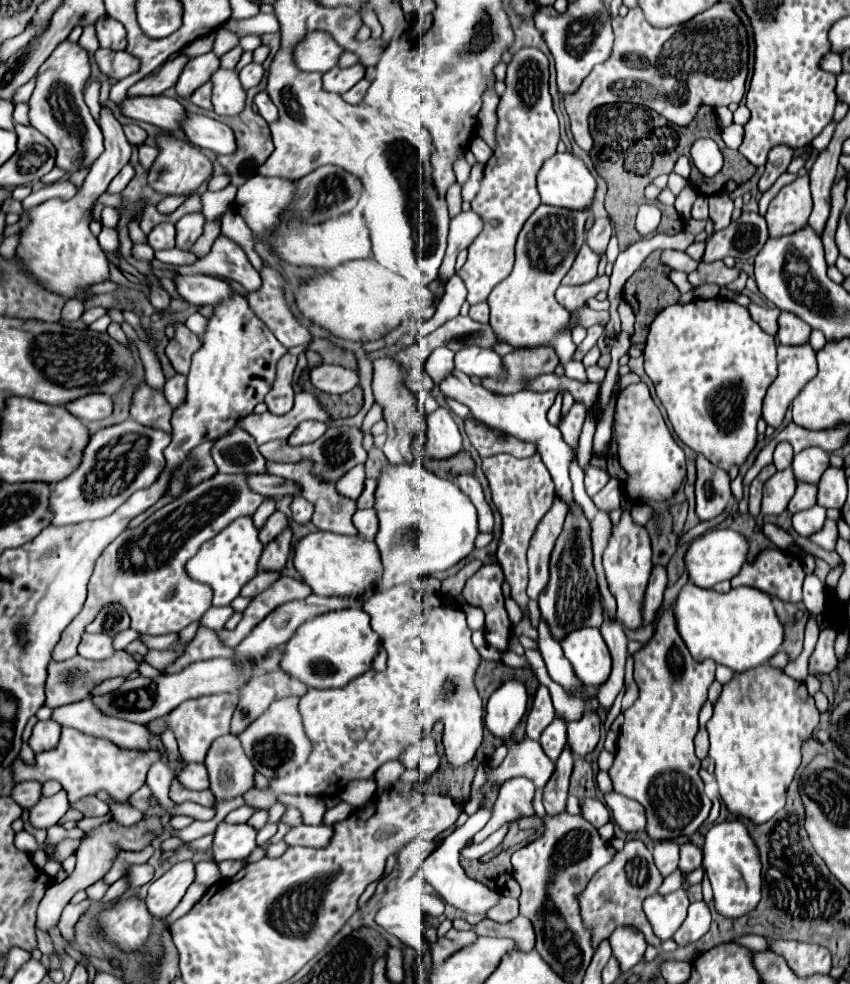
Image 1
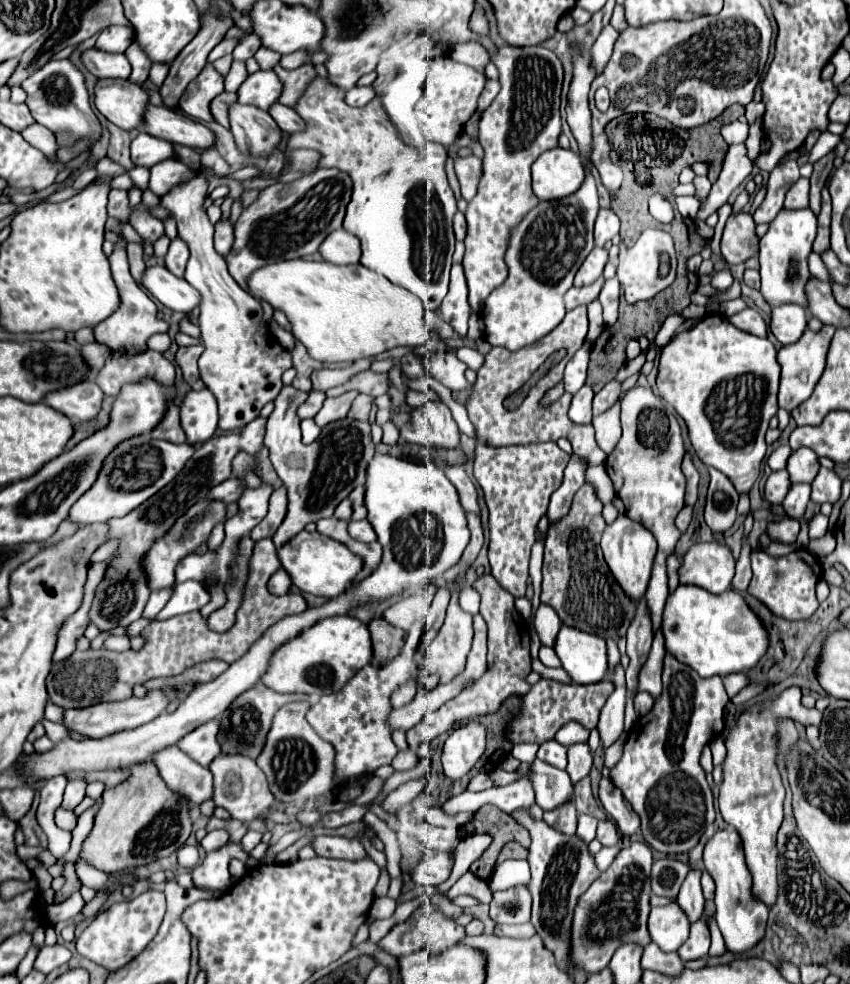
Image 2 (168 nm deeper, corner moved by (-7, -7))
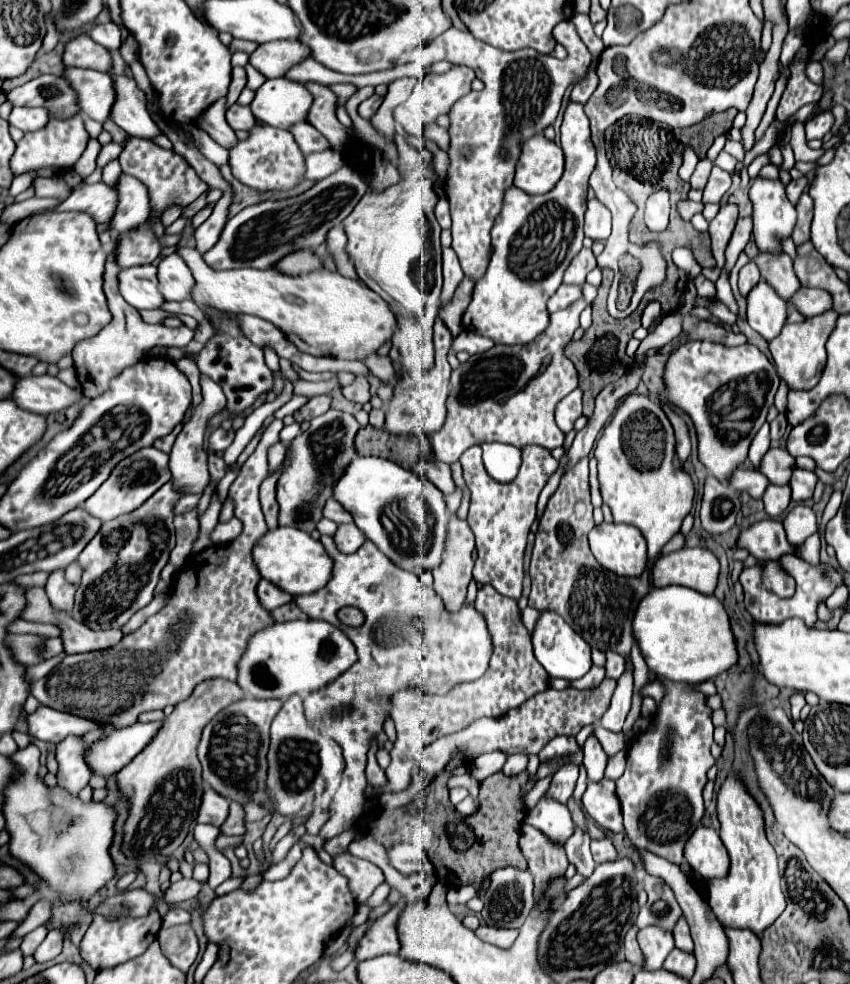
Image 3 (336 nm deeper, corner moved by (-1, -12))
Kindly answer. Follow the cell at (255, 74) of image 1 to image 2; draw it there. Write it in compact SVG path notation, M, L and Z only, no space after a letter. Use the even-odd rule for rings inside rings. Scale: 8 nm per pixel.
M257 71L247 77L237 95L243 105L253 105L269 111L269 107L279 101L281 93L283 83L273 71Z

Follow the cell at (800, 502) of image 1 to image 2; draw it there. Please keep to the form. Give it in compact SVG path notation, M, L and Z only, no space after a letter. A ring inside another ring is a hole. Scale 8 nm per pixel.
M795 483L791 485L791 489L787 491L787 497L783 499L781 507L785 509L785 513L793 519L803 519L805 507L809 503L809 495L811 495L811 487L807 483Z

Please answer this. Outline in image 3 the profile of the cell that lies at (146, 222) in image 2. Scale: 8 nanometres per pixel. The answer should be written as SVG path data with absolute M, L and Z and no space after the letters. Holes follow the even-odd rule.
M123 174L117 184L117 192L119 192L119 206L113 214L111 222L113 230L117 230L119 234L139 230L147 222L151 210L147 188L141 186L137 178Z

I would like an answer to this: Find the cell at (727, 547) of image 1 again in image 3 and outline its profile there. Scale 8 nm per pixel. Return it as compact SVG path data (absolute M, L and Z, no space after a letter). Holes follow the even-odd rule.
M681 548L679 552L659 556L653 568L657 588L679 584L701 594L713 594L719 580L719 560L707 548Z

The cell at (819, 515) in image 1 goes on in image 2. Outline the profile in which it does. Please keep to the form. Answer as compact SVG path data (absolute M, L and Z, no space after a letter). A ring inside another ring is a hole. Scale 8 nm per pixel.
M785 517L785 519L781 519L781 521L773 521L773 523L767 525L767 535L769 535L769 539L771 539L771 541L785 543L785 545L795 543L797 533L799 533L799 521L797 521L797 519L791 519L791 517Z

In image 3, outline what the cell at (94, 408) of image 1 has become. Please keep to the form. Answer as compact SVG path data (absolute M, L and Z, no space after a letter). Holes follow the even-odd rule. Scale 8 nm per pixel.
M25 376L17 382L13 390L13 400L17 406L35 414L61 412L85 398L81 386L71 388L63 384L57 376Z

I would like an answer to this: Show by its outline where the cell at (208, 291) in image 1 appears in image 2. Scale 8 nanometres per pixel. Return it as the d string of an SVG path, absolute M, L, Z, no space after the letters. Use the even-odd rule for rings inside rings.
M163 265L147 267L141 277L141 287L171 311L189 313L199 305L199 293L185 279L171 275Z

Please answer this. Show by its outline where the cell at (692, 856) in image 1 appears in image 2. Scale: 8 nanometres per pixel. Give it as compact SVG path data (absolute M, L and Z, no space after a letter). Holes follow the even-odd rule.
M701 869L689 871L687 879L685 879L683 885L681 885L679 897L677 897L677 905L683 909L683 913L689 917L691 923L695 923L695 921L701 919L701 915L703 915L703 905L705 905L699 877L701 877Z

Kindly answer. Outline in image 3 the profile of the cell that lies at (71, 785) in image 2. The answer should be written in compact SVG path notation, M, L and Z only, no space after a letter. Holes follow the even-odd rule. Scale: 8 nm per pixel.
M69 736L57 744L57 762L59 762L57 784L69 796L77 796L91 778L89 766L85 766L83 762L85 746L87 744L83 744L81 738L77 736Z

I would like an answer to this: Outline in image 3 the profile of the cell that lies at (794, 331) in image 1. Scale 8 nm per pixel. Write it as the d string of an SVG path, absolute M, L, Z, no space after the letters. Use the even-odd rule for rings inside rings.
M761 280L747 296L747 320L755 332L771 342L787 324L787 302L777 298L777 292Z

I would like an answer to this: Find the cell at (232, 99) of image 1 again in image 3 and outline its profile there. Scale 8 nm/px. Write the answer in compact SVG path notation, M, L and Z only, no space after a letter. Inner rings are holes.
M255 124L249 130L249 136L245 140L239 140L237 146L229 150L229 166L233 170L233 176L255 188L255 190L285 190L293 188L301 176L303 176L303 152L299 150L297 142L287 130L273 128L269 124L261 126Z

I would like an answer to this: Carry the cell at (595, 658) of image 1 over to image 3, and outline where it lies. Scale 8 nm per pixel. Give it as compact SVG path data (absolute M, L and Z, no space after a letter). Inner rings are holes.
M541 612L541 618L533 630L531 642L533 642L535 658L547 670L547 674L553 678L577 680L577 678L583 678L589 672L589 668L593 666L591 646L579 634L575 634L575 630L571 626L567 626L561 616L557 616L553 612Z

